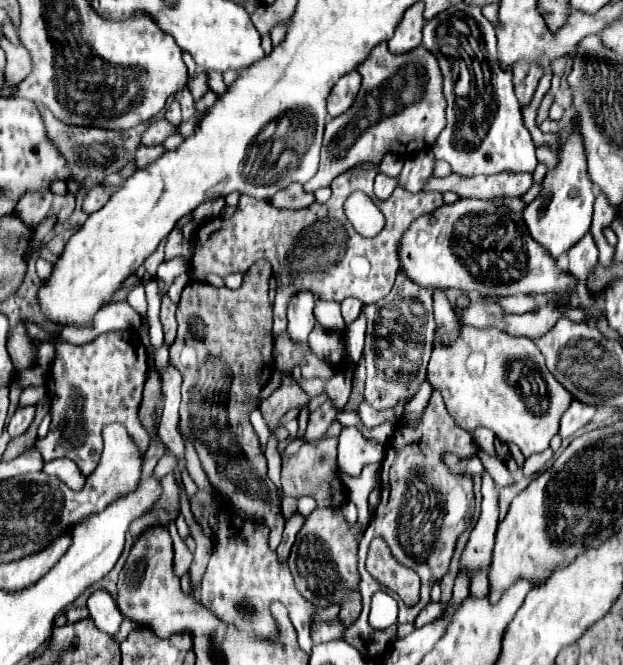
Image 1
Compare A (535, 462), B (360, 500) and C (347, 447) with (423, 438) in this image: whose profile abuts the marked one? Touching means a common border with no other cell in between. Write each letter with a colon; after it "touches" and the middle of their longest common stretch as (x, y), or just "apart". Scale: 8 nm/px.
A: apart
B: touches (379, 475)
C: touches (384, 454)

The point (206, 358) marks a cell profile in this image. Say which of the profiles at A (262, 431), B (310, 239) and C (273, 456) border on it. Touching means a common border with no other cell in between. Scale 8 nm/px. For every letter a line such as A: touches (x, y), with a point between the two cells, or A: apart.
A: touches (255, 431)
B: touches (259, 260)
C: touches (268, 474)

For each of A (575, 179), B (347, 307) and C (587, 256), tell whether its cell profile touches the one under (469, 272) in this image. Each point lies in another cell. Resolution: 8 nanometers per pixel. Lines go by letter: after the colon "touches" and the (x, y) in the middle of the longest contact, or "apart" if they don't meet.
A: touches (535, 240)
B: apart
C: touches (573, 276)

